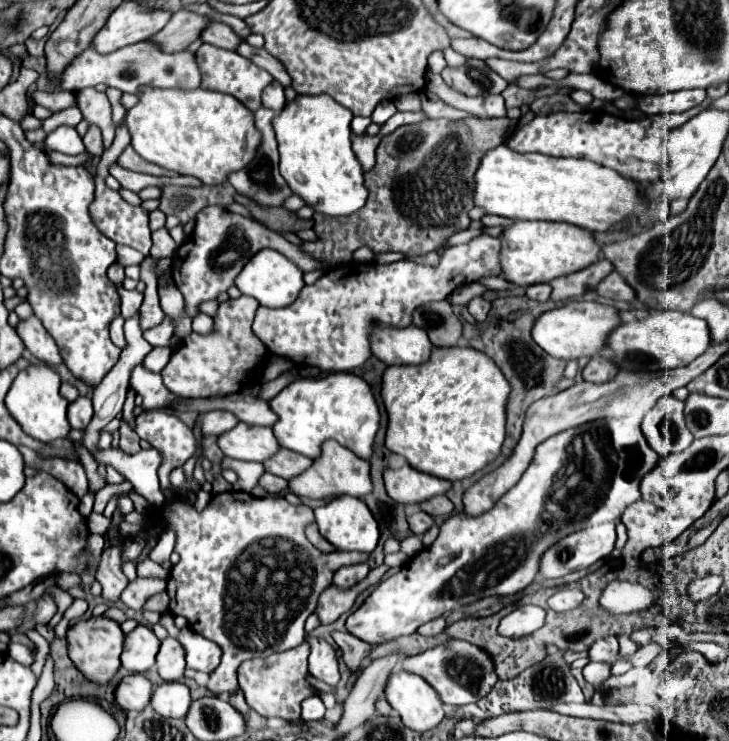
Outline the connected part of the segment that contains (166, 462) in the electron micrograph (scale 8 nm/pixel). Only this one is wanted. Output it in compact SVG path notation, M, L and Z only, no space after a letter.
M166 409L144 411L136 417L135 423L139 437L147 440L163 455L162 464L158 467L158 477L162 489L166 489L170 485L170 471L184 465L194 455L196 437L188 425L184 425L174 413Z

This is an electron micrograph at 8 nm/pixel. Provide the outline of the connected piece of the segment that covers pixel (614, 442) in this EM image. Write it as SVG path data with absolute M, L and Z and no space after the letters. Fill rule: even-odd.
M622 419L590 421L546 439L536 447L534 459L524 471L522 479L508 493L504 493L488 513L480 517L472 517L468 513L448 517L440 525L440 535L436 537L436 541L428 549L422 549L418 555L414 555L412 567L404 565L398 573L376 585L376 589L370 593L364 605L348 617L346 629L354 637L370 645L382 645L402 635L412 635L426 621L442 617L464 605L472 605L486 597L514 595L518 591L524 591L538 577L540 555L544 553L544 549L548 549L548 545L558 543L568 533L588 527L590 519L596 519L596 523L620 519L624 509L642 497L640 481L648 471L652 471L658 465L658 459L660 457L656 455L656 451L646 443L640 425L628 425ZM588 485L596 485L594 501L590 499L590 495L584 493ZM556 489L564 489L564 493L568 493L568 497L576 501L576 509L580 509L580 515L572 515L570 519L566 519L566 523L548 521L550 515L546 513L546 501L548 497L552 497L552 493L556 493Z

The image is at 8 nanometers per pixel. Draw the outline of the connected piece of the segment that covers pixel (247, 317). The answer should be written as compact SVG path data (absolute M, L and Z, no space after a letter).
M246 295L220 303L214 315L212 333L190 333L188 339L172 351L168 365L160 373L166 389L170 393L176 393L178 397L196 399L212 395L232 395L258 383L258 373L268 359L268 349L252 333L256 309L258 301Z

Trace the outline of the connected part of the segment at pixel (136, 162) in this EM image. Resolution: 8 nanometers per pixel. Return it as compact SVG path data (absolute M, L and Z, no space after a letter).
M126 147L118 159L118 165L130 171L138 171L138 173L148 173L148 175L156 175L156 177L176 177L174 171L168 171L164 167L158 167L154 163L148 163L146 159L142 159L132 147Z

